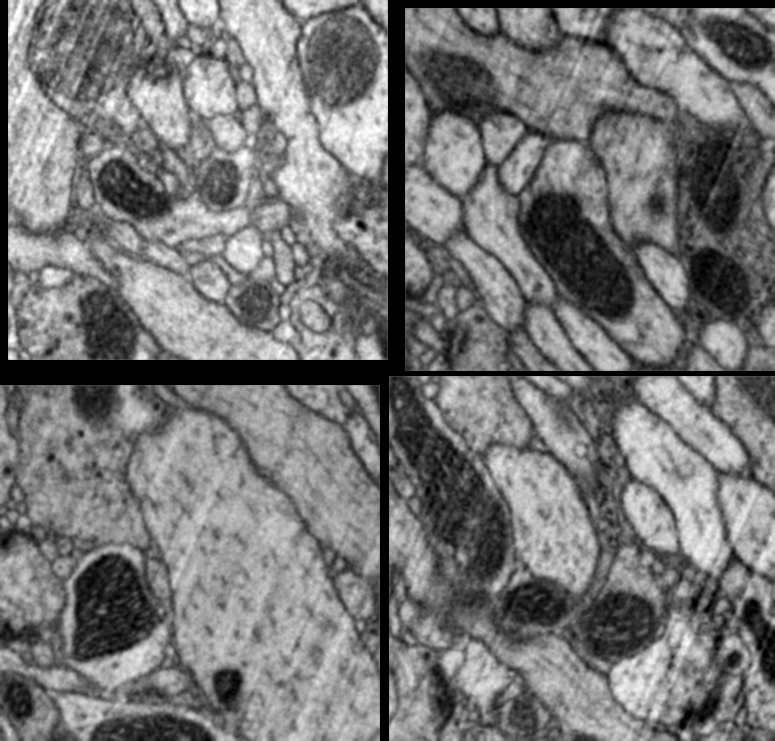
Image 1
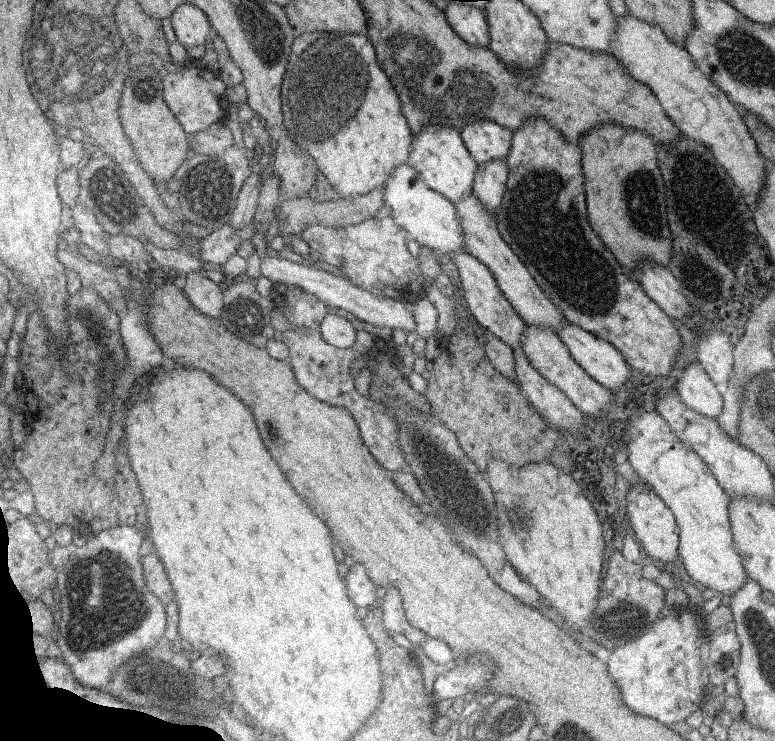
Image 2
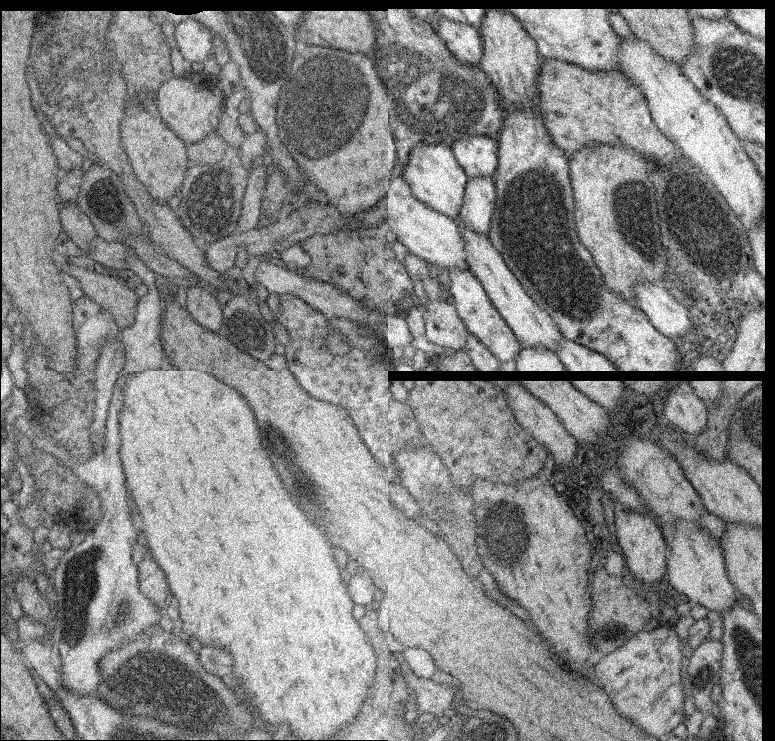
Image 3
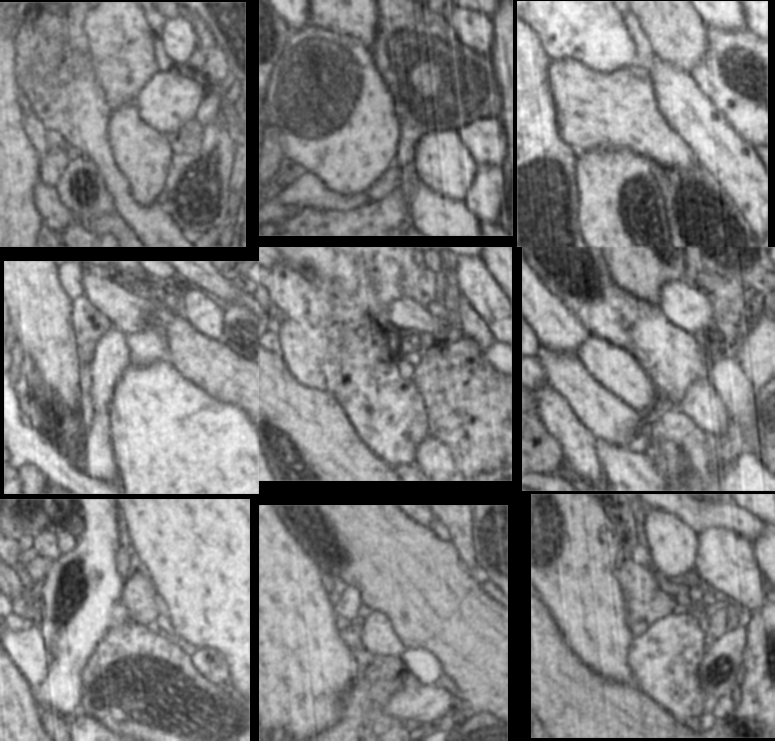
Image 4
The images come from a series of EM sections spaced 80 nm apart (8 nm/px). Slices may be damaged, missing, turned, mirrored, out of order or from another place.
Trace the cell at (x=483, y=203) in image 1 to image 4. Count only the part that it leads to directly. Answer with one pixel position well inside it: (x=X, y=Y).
(x=558, y=329)

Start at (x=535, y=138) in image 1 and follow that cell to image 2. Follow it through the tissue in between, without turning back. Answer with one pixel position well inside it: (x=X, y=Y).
(x=491, y=178)

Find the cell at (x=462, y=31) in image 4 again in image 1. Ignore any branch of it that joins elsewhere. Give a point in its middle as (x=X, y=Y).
(x=482, y=16)

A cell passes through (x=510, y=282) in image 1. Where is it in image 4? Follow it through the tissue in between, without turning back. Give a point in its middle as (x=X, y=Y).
(x=486, y=297)

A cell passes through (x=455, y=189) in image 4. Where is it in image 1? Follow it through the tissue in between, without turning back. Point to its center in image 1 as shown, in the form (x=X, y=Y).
(x=455, y=157)

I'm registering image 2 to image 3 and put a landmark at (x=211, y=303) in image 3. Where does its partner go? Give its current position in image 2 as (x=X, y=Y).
(x=209, y=293)

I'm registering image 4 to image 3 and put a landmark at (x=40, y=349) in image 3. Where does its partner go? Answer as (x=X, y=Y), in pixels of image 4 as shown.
(x=41, y=353)

